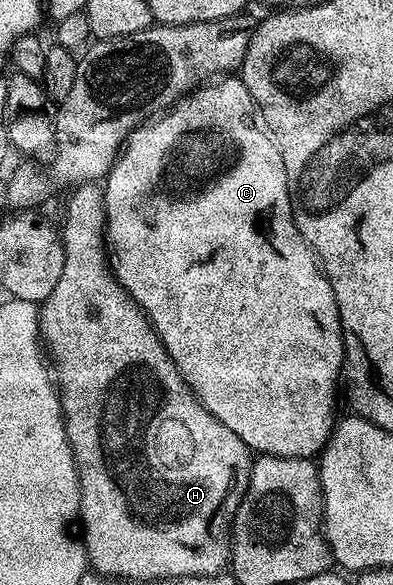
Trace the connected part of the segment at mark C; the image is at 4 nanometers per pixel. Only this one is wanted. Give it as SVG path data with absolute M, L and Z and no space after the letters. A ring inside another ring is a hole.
M220 76L215 80L205 81L189 94L185 94L163 116L139 126L129 136L122 147L122 153L112 163L103 188L106 253L112 274L120 282L120 287L144 311L144 315L162 340L170 360L174 360L178 372L184 377L194 396L257 455L315 459L328 443L332 428L338 421L336 381L341 381L344 369L344 334L340 331L340 313L334 300L334 292L328 279L324 277L323 269L316 255L312 253L311 246L296 227L280 149L267 129L258 124L252 97L243 80L239 76Z

